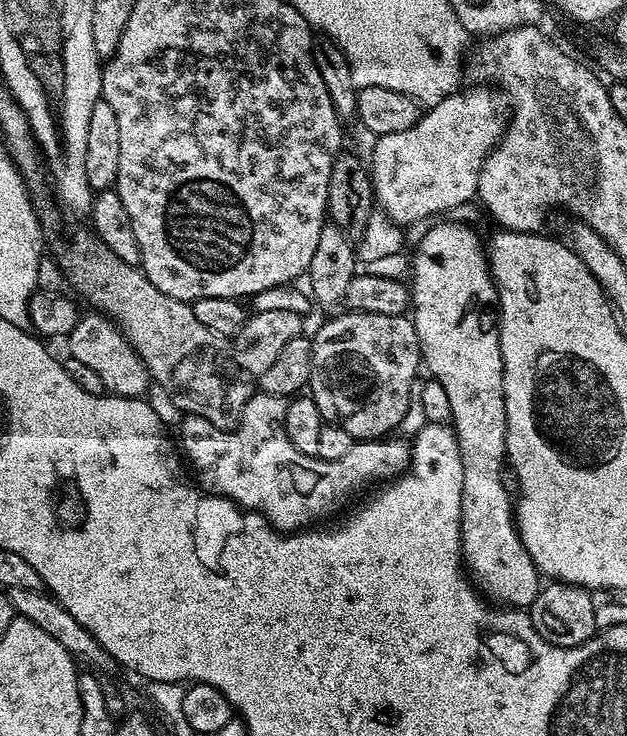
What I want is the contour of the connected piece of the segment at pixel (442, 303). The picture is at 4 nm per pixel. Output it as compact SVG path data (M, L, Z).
M436 222L432 229L425 231L423 235L418 240L416 244L416 257L413 255L410 260L410 319L412 321L413 326L416 327L416 333L418 334L418 342L420 343L420 358L423 364L423 367L428 368L427 375L431 377L431 379L436 380L442 386L442 390L446 390L446 398L450 402L450 414L452 415L450 426L456 432L456 437L458 438L458 450L462 454L462 518L460 519L460 554L464 561L464 566L467 572L467 575L470 577L471 583L474 585L477 592L481 593L485 599L485 601L491 602L496 606L507 606L512 610L527 610L531 608L532 603L534 602L534 598L538 598L538 594L540 593L542 587L542 577L540 575L539 570L534 566L534 562L530 558L530 554L526 550L526 546L522 546L522 538L518 534L518 530L516 529L516 521L514 519L514 500L513 497L508 497L508 488L504 485L504 468L506 472L506 453L504 451L504 447L506 446L506 406L504 405L504 367L502 366L502 354L500 353L500 330L498 327L498 309L500 307L500 295L496 293L496 282L492 279L492 272L488 269L488 254L486 251L485 241L482 239L480 241L480 236L475 232L472 228L467 228L464 224L440 224L444 222Z

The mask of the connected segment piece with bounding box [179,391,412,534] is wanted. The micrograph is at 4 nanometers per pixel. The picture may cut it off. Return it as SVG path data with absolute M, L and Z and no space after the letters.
M257 391L250 399L244 403L244 410L240 413L240 419L238 423L231 430L227 428L219 428L214 426L214 422L206 422L206 418L201 416L190 416L185 415L183 417L184 421L180 424L180 440L179 443L182 445L183 455L186 457L188 455L188 460L192 463L192 468L196 471L196 477L194 477L195 483L199 485L201 489L207 495L210 496L222 496L225 500L232 501L233 504L239 506L244 510L251 510L253 512L258 512L260 515L265 516L269 522L272 523L272 527L276 529L277 532L283 532L285 534L289 532L298 532L307 529L309 526L315 525L317 521L324 522L327 516L335 517L340 507L359 490L363 484L375 485L377 482L388 482L397 476L404 475L408 471L408 465L412 463L412 449L410 447L409 441L404 438L399 438L400 440L392 440L396 438L381 438L379 440L366 440L363 442L358 442L354 446L354 450L350 450L350 454L346 454L346 458L341 460L322 460L319 456L307 456L302 454L298 450L298 446L294 446L294 442L290 442L290 438L286 434L286 410L288 409L288 400L282 396L275 396L274 394L266 394L265 392Z

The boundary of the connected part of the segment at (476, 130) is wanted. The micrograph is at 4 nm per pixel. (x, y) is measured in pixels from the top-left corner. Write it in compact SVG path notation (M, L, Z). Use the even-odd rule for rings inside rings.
M491 87L488 88L472 88L469 92L457 90L442 102L431 105L431 107L421 115L420 120L414 126L410 126L410 130L398 130L398 134L386 134L375 141L376 145L372 148L372 164L370 160L374 200L393 223L399 226L416 226L422 222L419 220L424 220L427 216L436 216L432 218L443 217L440 216L443 212L448 212L451 208L460 208L468 199L473 199L473 197L476 196L476 191L478 190L478 174L482 170L484 160L487 158L488 153L495 148L497 140L504 135L504 129L506 127L506 116L500 113L501 97L499 95L496 97L495 94L491 92L493 89Z

